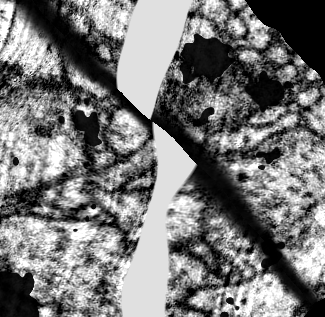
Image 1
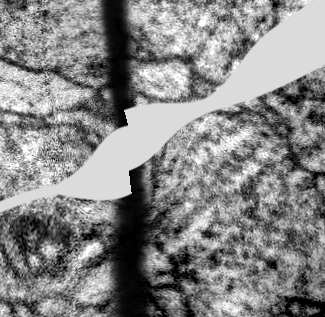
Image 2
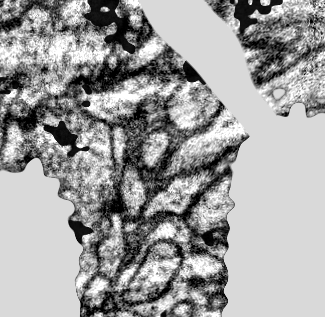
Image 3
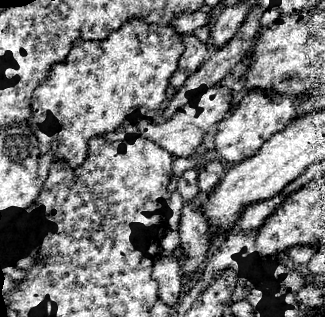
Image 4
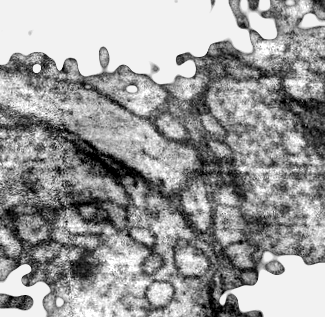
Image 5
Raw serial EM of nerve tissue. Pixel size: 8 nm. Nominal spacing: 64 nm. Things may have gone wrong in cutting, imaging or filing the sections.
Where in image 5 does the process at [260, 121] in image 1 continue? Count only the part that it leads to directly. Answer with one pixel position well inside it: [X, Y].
[240, 255]

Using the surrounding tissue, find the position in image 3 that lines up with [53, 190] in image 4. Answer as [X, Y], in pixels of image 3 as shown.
[10, 153]

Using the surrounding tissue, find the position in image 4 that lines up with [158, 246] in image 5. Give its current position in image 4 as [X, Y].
[237, 295]

